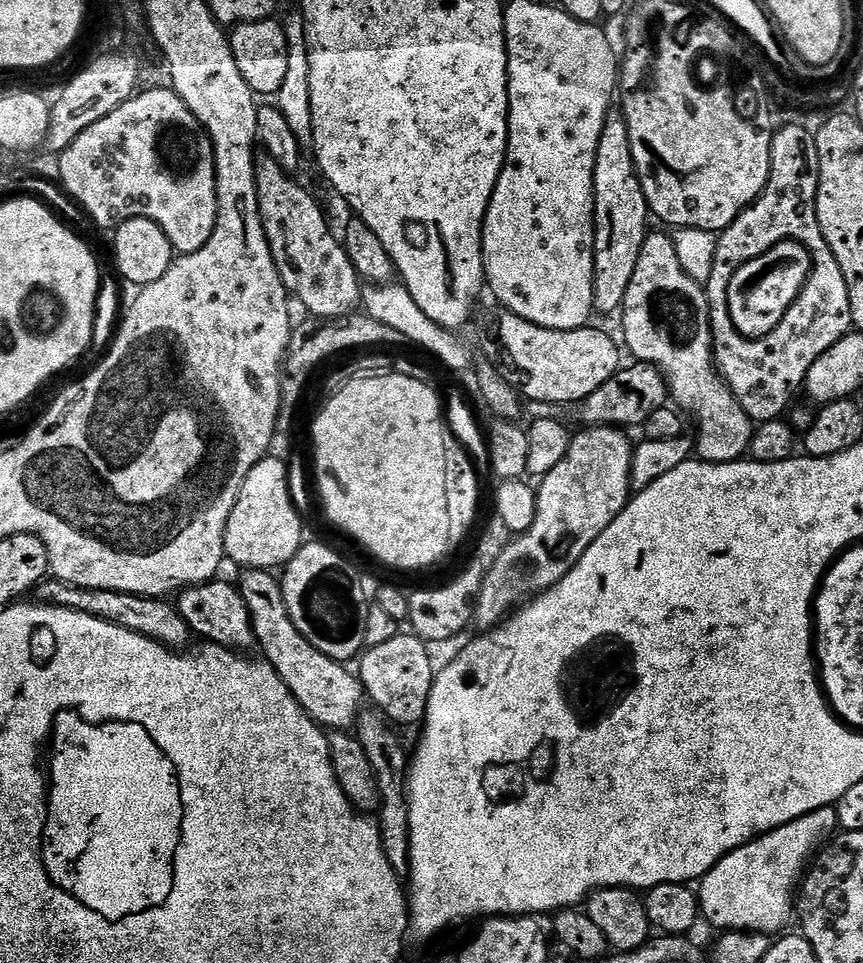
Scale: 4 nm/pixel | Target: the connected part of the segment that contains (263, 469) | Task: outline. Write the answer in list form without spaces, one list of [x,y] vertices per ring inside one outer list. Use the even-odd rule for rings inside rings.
[[[269,454],[246,474],[238,502],[234,502],[234,510],[230,510],[230,522],[226,522],[224,535],[224,555],[229,561],[241,564],[241,569],[279,569],[288,565],[305,543],[304,524],[292,505],[292,492],[288,489],[288,466]]]

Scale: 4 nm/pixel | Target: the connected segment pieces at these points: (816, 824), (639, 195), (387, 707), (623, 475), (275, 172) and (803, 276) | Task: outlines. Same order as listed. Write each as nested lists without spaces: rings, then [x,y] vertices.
[[[819,808],[789,824],[783,824],[772,832],[757,836],[741,848],[735,848],[726,854],[698,881],[698,899],[700,915],[709,920],[714,927],[724,932],[763,932],[765,934],[780,934],[785,931],[788,919],[794,916],[794,897],[798,885],[809,867],[814,854],[819,853],[837,835],[836,809]]]
[[[609,111],[602,128],[602,138],[598,140],[598,154],[594,162],[594,202],[596,203],[596,233],[594,234],[594,290],[593,309],[600,312],[619,313],[624,307],[626,290],[630,290],[630,278],[634,278],[634,270],[638,266],[638,258],[642,254],[642,246],[650,233],[650,209],[646,202],[646,194],[642,190],[642,182],[634,166],[634,154],[630,150],[630,130],[624,121],[623,111]]]
[[[401,634],[382,642],[382,646],[368,648],[359,657],[358,675],[367,699],[376,703],[375,711],[393,725],[416,724],[423,721],[428,699],[432,693],[434,667],[429,645],[415,634]]]
[[[585,427],[571,437],[569,452],[562,462],[546,473],[539,481],[536,493],[537,514],[533,525],[524,533],[509,539],[506,550],[495,560],[484,574],[484,581],[476,595],[475,623],[481,624],[481,629],[491,630],[501,622],[509,619],[510,614],[528,603],[529,600],[547,592],[559,584],[572,567],[580,561],[582,554],[591,544],[622,514],[627,506],[632,492],[630,466],[632,465],[633,441],[628,441],[629,433],[619,428]]]
[[[267,154],[257,155],[256,185],[262,226],[288,295],[308,312],[320,318],[339,318],[357,311],[362,300],[362,281],[346,254],[343,243],[332,233],[320,204],[296,181],[293,173],[282,170]]]
[[[794,239],[784,240],[781,243],[775,244],[766,254],[752,259],[750,262],[738,268],[734,277],[728,283],[727,290],[728,313],[735,324],[735,328],[744,337],[748,337],[751,340],[760,340],[766,334],[770,334],[771,330],[776,329],[778,323],[782,322],[786,310],[800,296],[811,271],[811,253]]]

